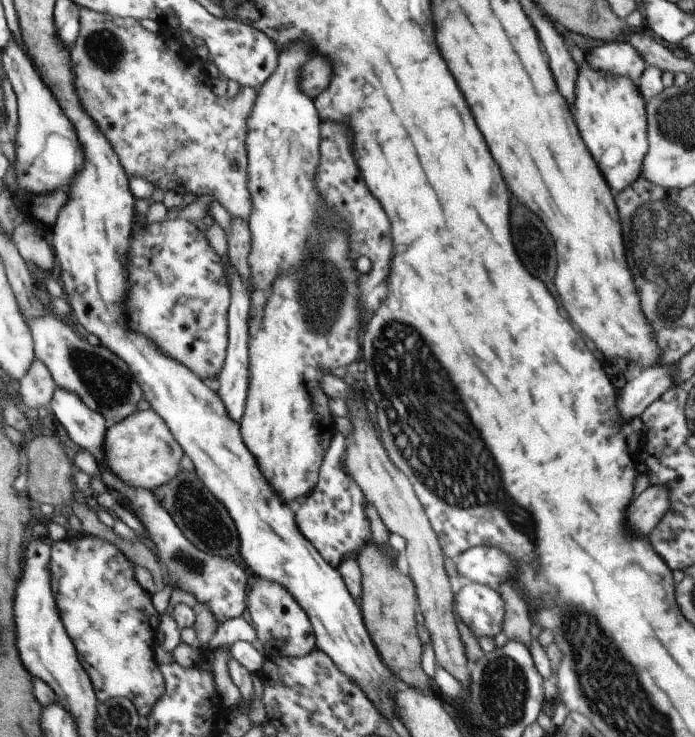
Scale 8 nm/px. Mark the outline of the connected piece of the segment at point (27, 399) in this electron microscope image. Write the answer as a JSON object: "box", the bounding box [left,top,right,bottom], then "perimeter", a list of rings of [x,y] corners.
{"box":[18,358,58,409],"perimeter":[[[37,358],[30,373],[20,382],[18,399],[25,407],[34,409],[46,407],[52,402],[58,388],[49,368]]]}

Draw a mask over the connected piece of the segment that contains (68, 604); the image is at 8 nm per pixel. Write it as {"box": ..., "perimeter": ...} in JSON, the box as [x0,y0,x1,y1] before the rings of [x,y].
{"box":[52,532,166,721],"perimeter":[[[79,532],[64,542],[55,543],[52,554],[55,558],[52,585],[59,611],[67,633],[74,640],[79,658],[83,658],[83,666],[87,666],[98,701],[110,701],[117,696],[129,698],[145,721],[166,693],[166,680],[157,662],[156,647],[156,636],[162,620],[154,606],[153,596],[136,580],[133,562],[117,546],[105,539]]]}

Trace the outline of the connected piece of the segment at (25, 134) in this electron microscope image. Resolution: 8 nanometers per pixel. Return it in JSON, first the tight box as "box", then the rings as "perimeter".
{"box":[2,34,86,196],"perimeter":[[[13,34],[9,47],[3,50],[2,68],[18,97],[19,132],[17,132],[17,160],[15,160],[18,188],[28,194],[33,194],[33,196],[41,196],[41,194],[47,194],[51,190],[69,188],[71,180],[81,172],[81,168],[86,164],[85,150],[83,150],[81,140],[77,136],[75,124],[71,122],[66,111],[61,107],[58,97],[51,92],[51,88],[40,76],[36,64],[16,44]]]}

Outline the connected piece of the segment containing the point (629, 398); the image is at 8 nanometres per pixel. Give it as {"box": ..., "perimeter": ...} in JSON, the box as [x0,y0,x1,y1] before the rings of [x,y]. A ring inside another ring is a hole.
{"box":[619,364,673,422],"perimeter":[[[673,364],[645,367],[635,380],[627,382],[627,384],[623,386],[621,394],[619,394],[619,412],[621,412],[621,416],[623,416],[627,422],[629,422],[633,416],[639,417],[642,411],[651,404],[651,402],[654,402],[659,396],[662,396],[663,392],[666,392],[673,385],[673,370]]]}

